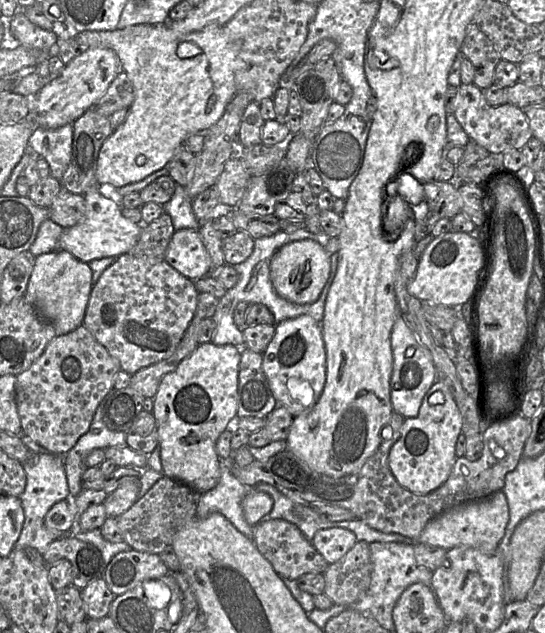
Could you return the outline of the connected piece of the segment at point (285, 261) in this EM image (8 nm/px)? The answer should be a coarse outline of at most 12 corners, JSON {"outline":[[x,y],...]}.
{"outline":[[294,241],[271,260],[276,293],[318,300],[331,271],[316,241]]}

